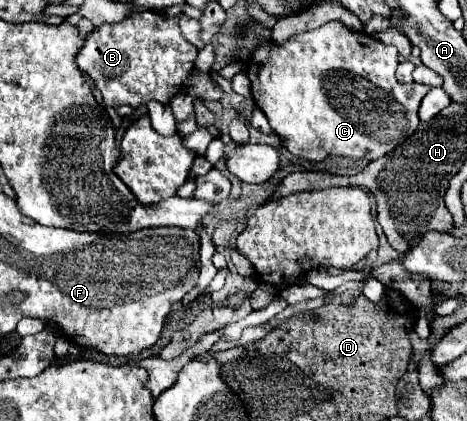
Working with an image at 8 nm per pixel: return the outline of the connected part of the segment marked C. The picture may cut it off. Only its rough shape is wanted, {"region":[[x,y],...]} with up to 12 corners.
{"region":[[337,23],[263,41],[255,105],[297,157],[375,161],[431,89]]}

